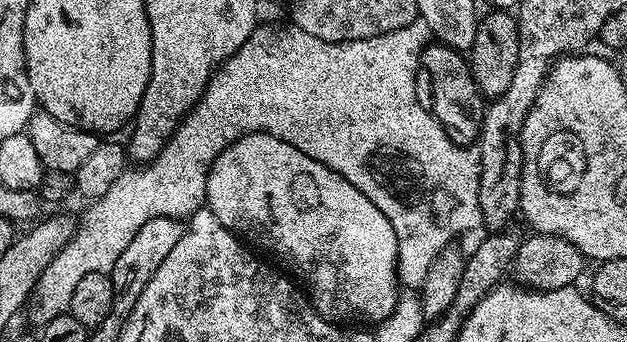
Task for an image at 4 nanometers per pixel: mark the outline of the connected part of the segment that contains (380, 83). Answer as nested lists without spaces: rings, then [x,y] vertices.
[[[417,16],[405,28],[397,28],[393,32],[385,32],[381,36],[362,38],[361,40],[349,40],[348,42],[317,40],[317,36],[309,36],[309,32],[298,28],[290,29],[263,30],[263,28],[257,28],[254,30],[251,38],[245,40],[245,44],[241,44],[238,52],[226,58],[222,66],[215,71],[214,76],[211,77],[209,84],[205,88],[205,92],[199,97],[197,105],[184,116],[183,121],[179,123],[174,134],[160,148],[159,154],[155,158],[152,158],[150,162],[135,168],[139,170],[134,170],[134,168],[128,169],[117,180],[117,184],[113,184],[113,188],[109,188],[109,192],[105,192],[105,196],[94,199],[88,205],[91,207],[84,212],[83,219],[81,217],[78,219],[73,237],[65,244],[65,248],[61,252],[57,252],[57,256],[53,256],[49,268],[45,268],[41,272],[39,283],[36,284],[33,293],[36,323],[42,324],[53,320],[58,314],[68,313],[69,300],[73,300],[73,291],[77,289],[77,284],[81,281],[81,276],[89,276],[89,272],[110,274],[113,264],[117,264],[117,256],[121,256],[121,252],[125,252],[125,248],[129,245],[129,240],[133,240],[133,236],[137,236],[141,224],[146,224],[149,220],[153,220],[157,216],[187,220],[190,219],[191,215],[204,209],[207,200],[207,174],[211,171],[211,165],[217,160],[217,156],[221,156],[221,152],[226,146],[231,145],[231,143],[236,142],[236,140],[243,138],[247,134],[258,134],[260,132],[272,134],[289,144],[293,144],[293,148],[297,148],[301,152],[305,152],[305,156],[309,156],[313,160],[325,164],[330,170],[337,172],[345,180],[349,180],[349,184],[353,184],[353,188],[357,188],[362,194],[369,196],[369,200],[373,200],[373,204],[377,204],[377,208],[381,208],[381,212],[385,212],[385,220],[389,220],[389,224],[393,224],[393,232],[397,232],[399,280],[404,287],[422,287],[425,280],[425,272],[429,272],[429,264],[432,258],[436,258],[446,246],[452,245],[456,241],[454,238],[463,229],[471,230],[475,225],[477,227],[480,225],[479,151],[471,146],[459,146],[443,131],[442,124],[437,121],[430,109],[426,105],[422,106],[419,103],[419,90],[415,87],[415,77],[421,74],[423,50],[433,38],[431,29],[425,20]]]

